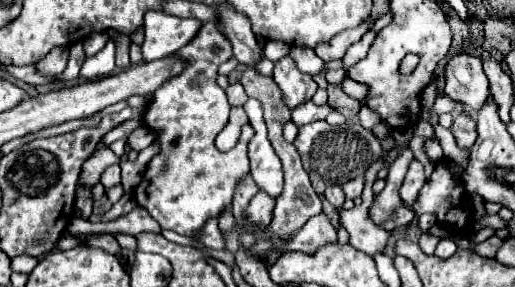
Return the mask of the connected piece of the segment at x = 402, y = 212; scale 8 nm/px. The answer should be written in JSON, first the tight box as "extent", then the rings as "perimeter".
{"extent":[383,206,415,230],"perimeter":[[[401,206],[397,210],[397,218],[393,222],[387,222],[383,228],[385,230],[395,230],[397,226],[409,226],[413,220],[415,220],[415,212],[411,208],[407,208],[407,206]]]}

